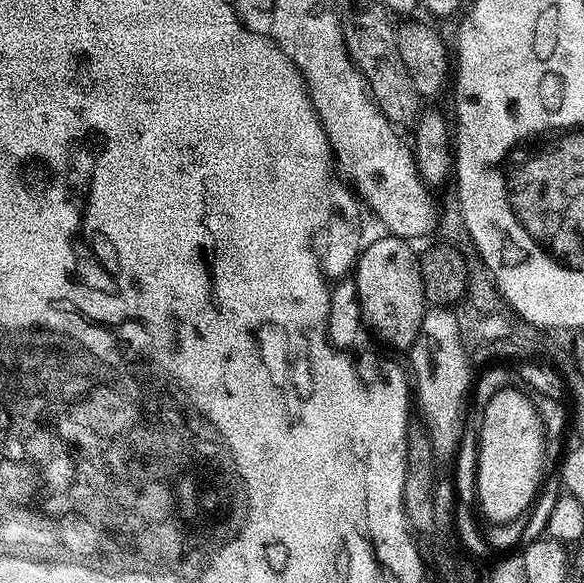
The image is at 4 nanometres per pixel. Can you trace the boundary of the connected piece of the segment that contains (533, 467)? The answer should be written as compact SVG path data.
M515 388L494 394L482 418L479 450L484 454L482 492L475 495L476 500L484 496L484 502L478 506L479 511L493 525L523 517L541 491L545 475L544 423L540 421L538 410L532 405L527 391Z

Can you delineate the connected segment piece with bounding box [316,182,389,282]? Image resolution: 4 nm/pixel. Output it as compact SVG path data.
M344 182L339 183L333 183L328 190L330 215L319 237L316 254L320 272L328 282L345 279L355 269L363 251L383 236L389 235L388 228L364 207L363 200L352 191L351 187Z

